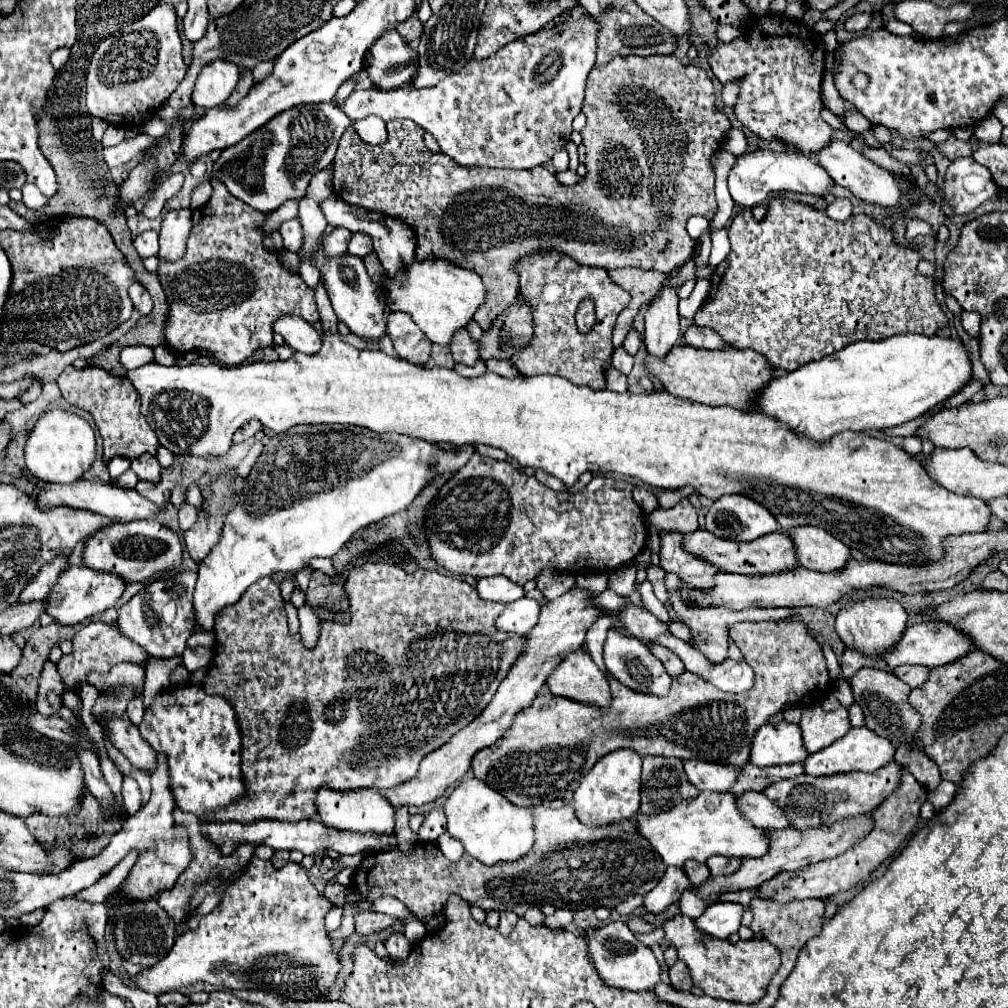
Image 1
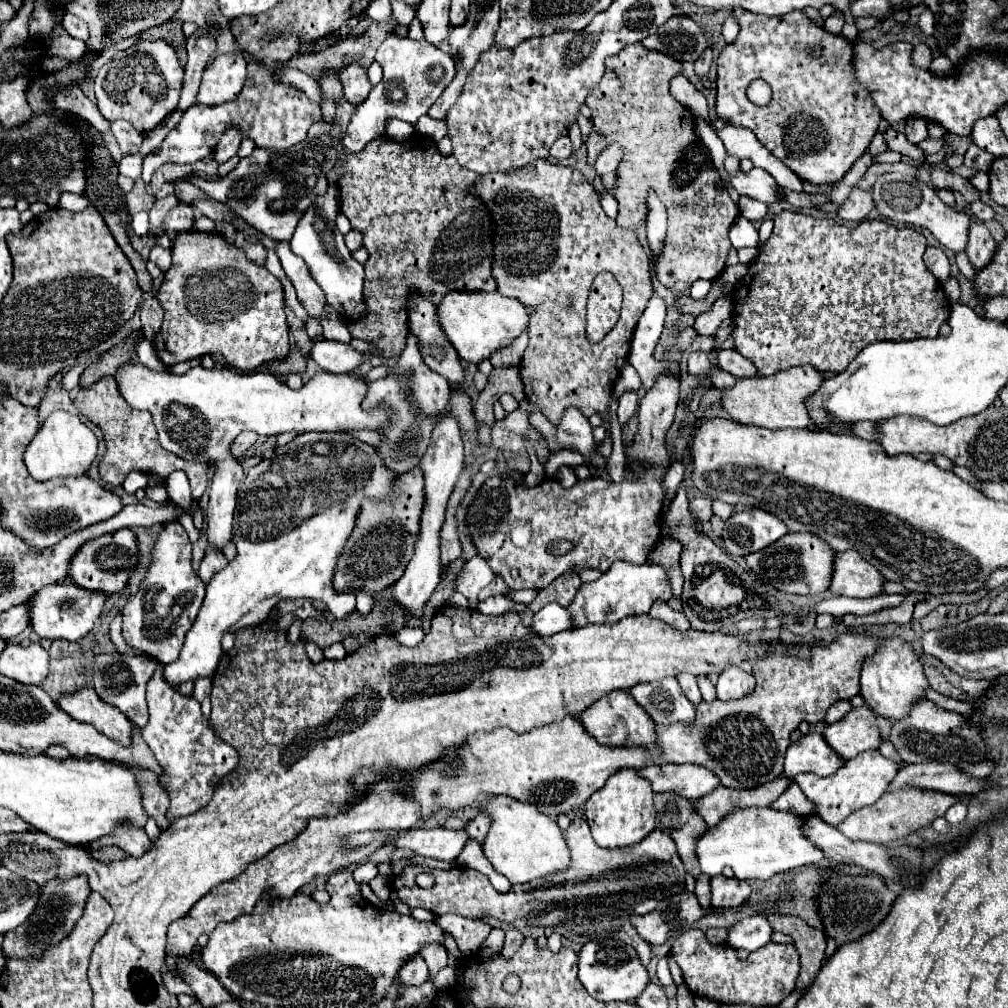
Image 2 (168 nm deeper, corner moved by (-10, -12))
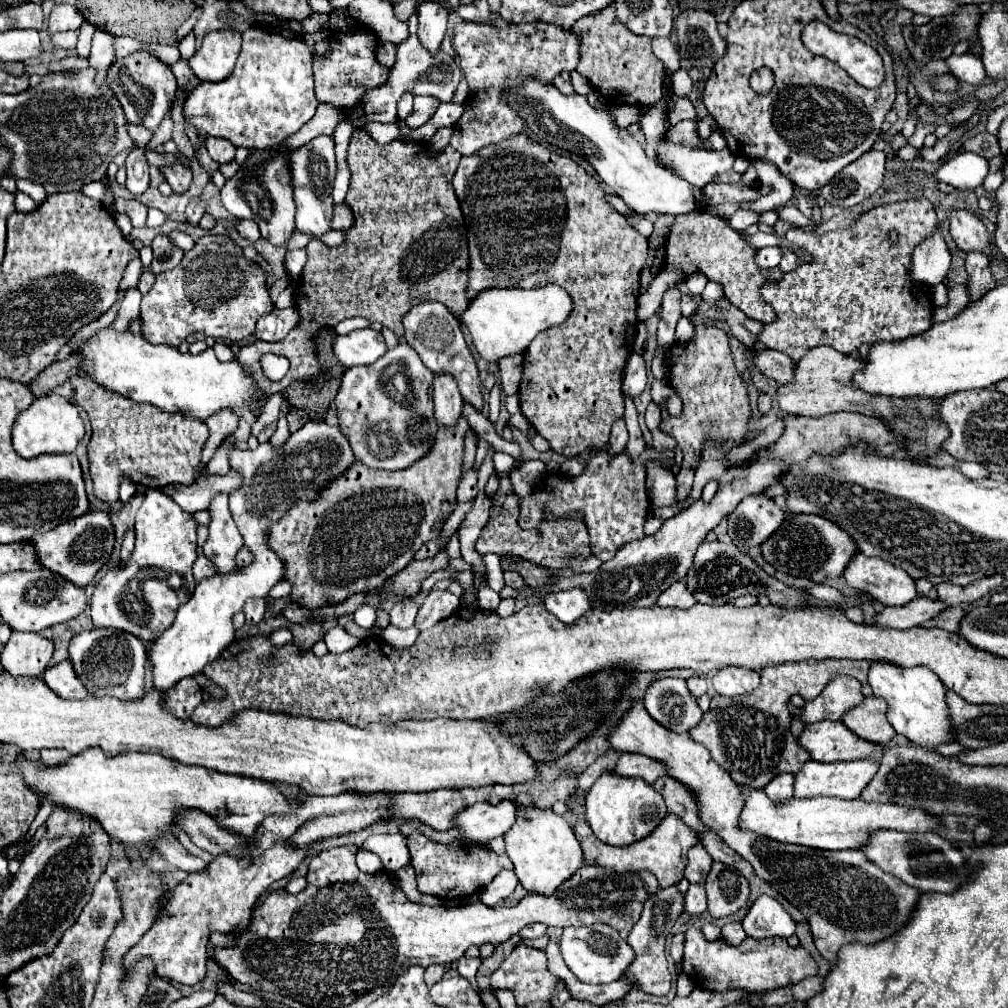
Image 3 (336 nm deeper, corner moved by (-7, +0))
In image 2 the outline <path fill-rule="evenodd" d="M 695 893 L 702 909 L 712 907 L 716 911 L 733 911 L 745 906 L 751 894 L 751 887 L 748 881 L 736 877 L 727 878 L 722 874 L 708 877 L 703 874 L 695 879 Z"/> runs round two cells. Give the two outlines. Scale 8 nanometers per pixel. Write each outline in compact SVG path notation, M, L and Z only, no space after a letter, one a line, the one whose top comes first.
M706 874L695 879L695 893L702 909L711 907L711 884L710 877Z
M722 874L710 877L711 884L711 907L719 909L736 910L750 897L751 887L748 881L736 877L727 878Z

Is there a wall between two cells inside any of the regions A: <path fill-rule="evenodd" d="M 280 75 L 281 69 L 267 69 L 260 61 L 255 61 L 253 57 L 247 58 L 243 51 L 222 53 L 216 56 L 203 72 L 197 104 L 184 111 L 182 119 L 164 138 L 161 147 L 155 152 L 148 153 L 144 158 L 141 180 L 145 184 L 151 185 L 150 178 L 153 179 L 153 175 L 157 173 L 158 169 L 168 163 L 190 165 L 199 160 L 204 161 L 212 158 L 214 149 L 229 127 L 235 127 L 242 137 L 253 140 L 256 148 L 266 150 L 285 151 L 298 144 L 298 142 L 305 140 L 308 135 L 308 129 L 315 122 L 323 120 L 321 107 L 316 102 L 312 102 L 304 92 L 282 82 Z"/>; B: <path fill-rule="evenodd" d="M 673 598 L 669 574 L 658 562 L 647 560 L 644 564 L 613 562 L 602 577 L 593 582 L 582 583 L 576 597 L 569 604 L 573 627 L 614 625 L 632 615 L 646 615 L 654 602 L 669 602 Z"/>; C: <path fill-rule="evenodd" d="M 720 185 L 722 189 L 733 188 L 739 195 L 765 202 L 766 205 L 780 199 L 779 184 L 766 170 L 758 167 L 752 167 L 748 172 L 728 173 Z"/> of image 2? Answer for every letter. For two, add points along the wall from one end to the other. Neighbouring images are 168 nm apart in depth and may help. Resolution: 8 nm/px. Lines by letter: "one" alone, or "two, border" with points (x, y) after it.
A: two, border (248, 58), (246, 60), (245, 80), (241, 89), (234, 97), (215, 105), (197, 103)
B: one
C: one

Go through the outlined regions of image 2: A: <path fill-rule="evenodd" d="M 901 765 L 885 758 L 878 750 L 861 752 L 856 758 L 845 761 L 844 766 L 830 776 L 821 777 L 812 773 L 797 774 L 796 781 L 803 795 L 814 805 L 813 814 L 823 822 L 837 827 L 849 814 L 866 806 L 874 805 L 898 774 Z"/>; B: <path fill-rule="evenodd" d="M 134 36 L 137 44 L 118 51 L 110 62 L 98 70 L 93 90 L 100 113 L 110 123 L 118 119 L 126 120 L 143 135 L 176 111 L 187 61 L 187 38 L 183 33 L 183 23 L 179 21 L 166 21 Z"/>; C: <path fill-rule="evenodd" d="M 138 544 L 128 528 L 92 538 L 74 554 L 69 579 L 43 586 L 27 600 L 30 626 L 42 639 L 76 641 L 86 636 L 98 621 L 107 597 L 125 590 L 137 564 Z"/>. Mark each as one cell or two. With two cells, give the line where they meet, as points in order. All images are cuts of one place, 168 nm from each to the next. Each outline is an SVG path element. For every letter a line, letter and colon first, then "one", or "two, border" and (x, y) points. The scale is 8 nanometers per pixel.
A: one
B: two, border (138, 42), (162, 38), (171, 45), (183, 67)
C: two, border (68, 580), (85, 589), (102, 591), (107, 596)

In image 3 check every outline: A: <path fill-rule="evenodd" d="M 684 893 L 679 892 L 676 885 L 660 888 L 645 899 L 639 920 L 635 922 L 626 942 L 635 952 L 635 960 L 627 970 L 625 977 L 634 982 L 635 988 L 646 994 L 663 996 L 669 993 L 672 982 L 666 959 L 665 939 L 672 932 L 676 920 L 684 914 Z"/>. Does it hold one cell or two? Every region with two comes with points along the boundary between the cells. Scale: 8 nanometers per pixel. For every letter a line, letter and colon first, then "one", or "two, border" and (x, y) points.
A: one

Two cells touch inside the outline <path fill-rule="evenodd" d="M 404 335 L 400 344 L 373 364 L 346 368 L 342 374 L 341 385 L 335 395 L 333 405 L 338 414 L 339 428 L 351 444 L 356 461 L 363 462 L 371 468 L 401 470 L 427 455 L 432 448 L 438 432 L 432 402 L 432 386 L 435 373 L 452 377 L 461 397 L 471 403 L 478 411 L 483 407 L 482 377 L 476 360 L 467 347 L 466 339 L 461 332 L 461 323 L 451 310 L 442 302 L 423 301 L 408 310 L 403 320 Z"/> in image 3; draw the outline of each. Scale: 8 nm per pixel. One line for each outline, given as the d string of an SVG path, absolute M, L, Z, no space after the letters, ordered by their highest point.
M423 301L408 310L403 320L404 335L402 340L417 351L423 364L431 369L433 373L446 374L452 377L461 397L467 403L471 403L478 411L483 407L482 377L476 360L467 347L466 339L461 332L461 323L451 310L442 302Z
M403 340L373 364L346 368L333 405L356 461L371 468L401 470L427 455L438 432L431 393L434 378L435 373Z

